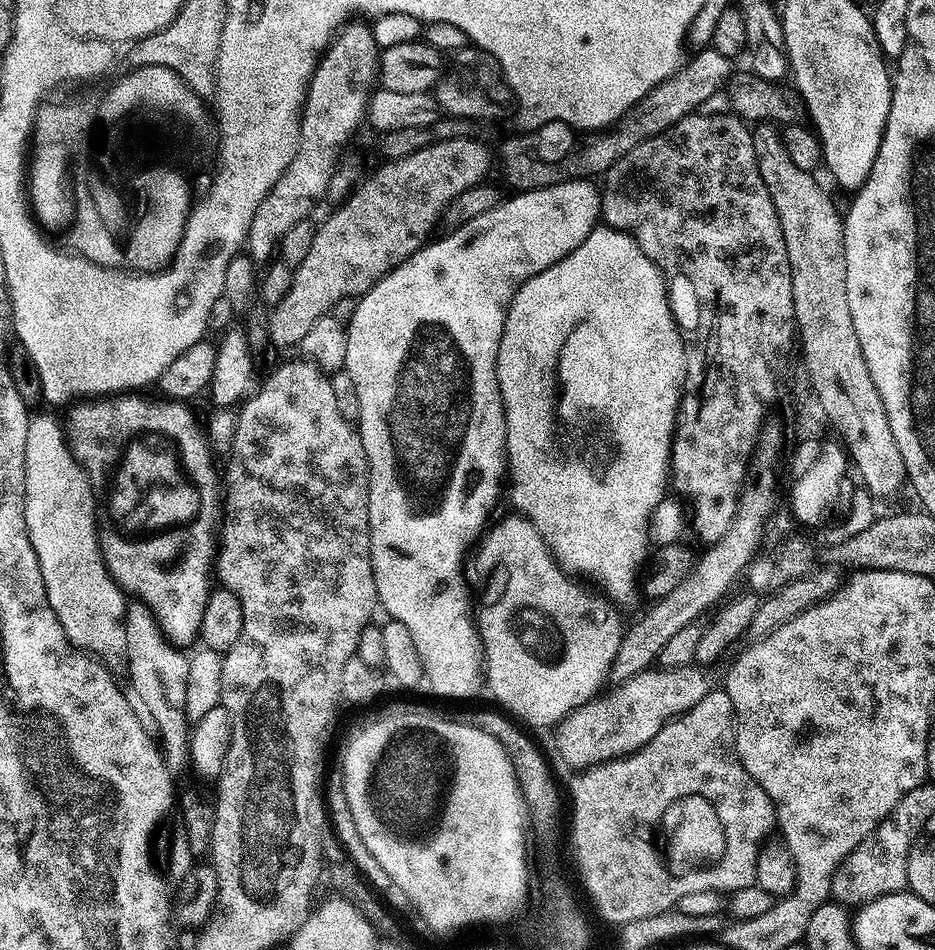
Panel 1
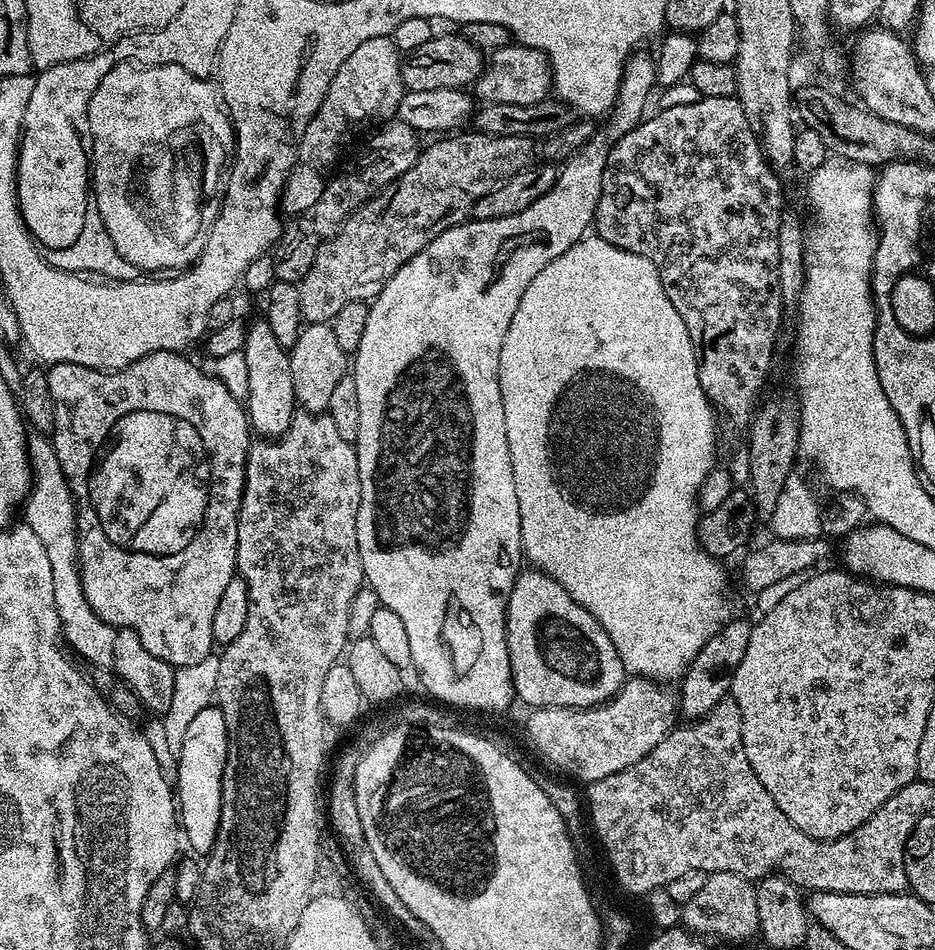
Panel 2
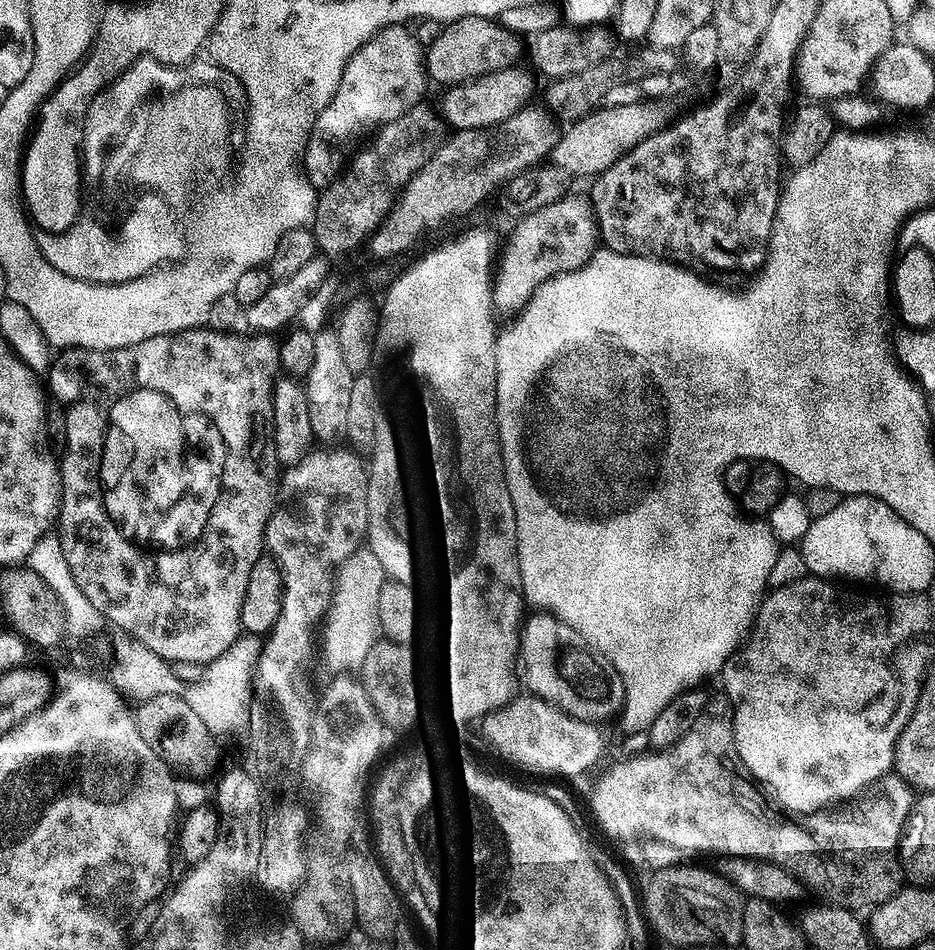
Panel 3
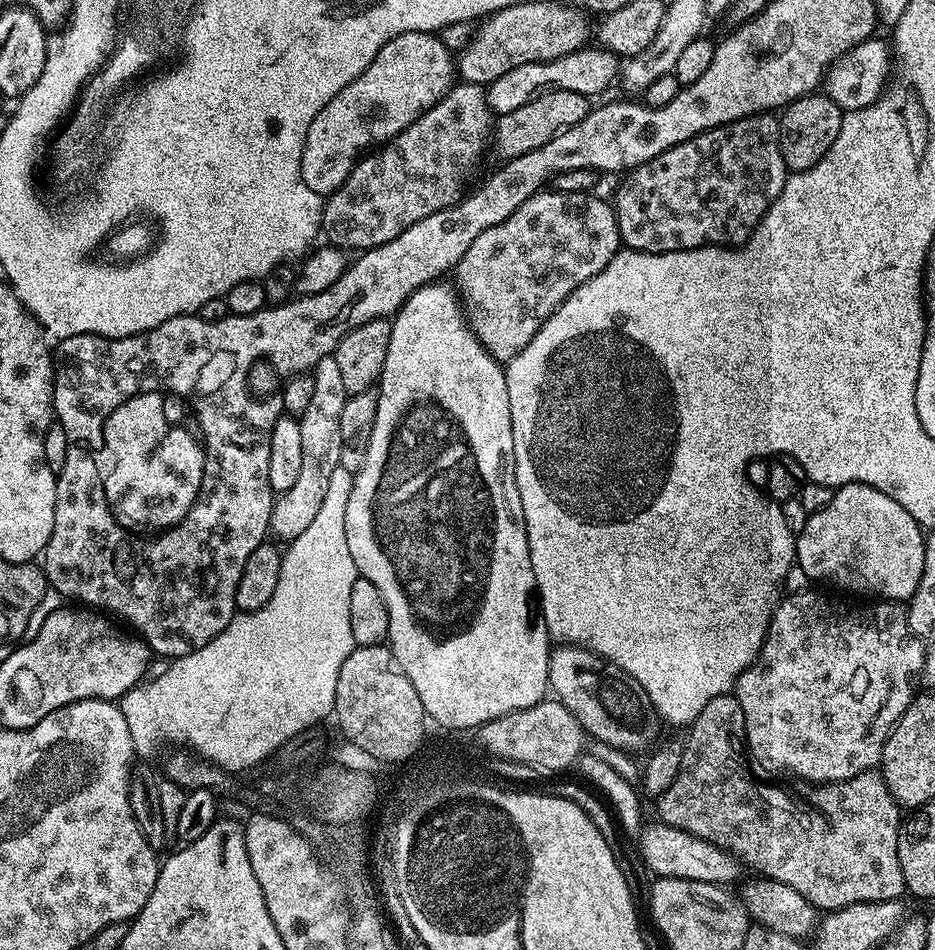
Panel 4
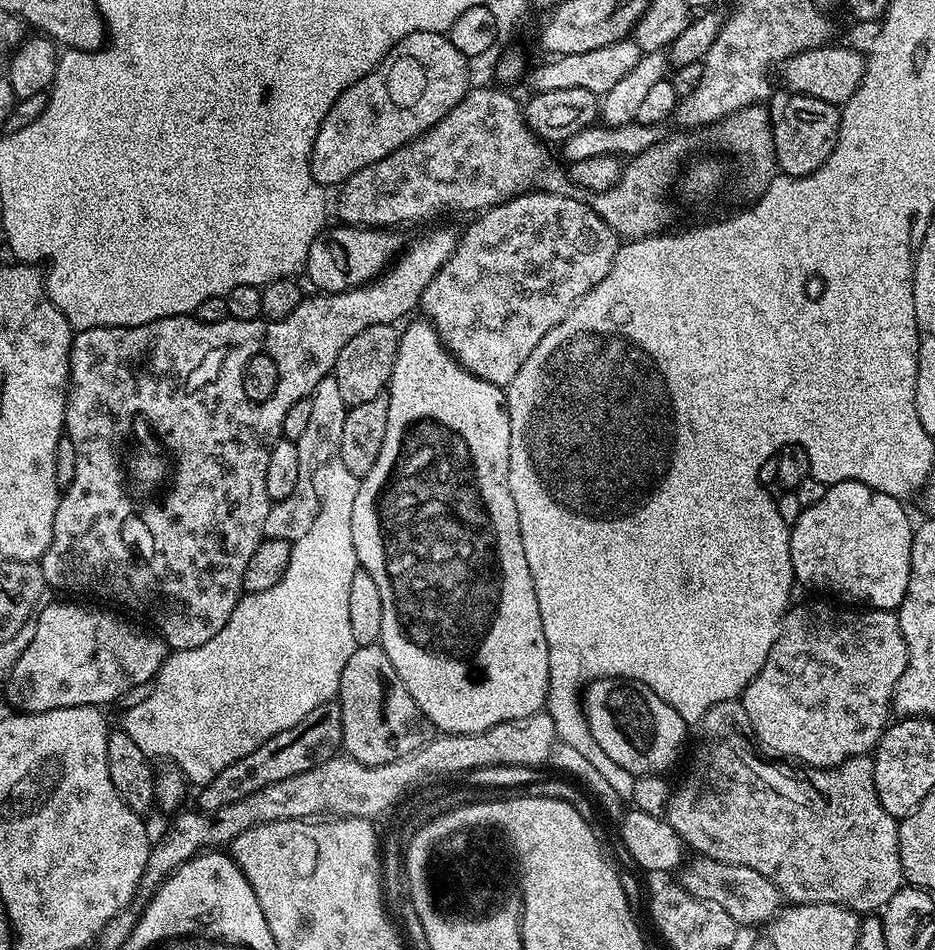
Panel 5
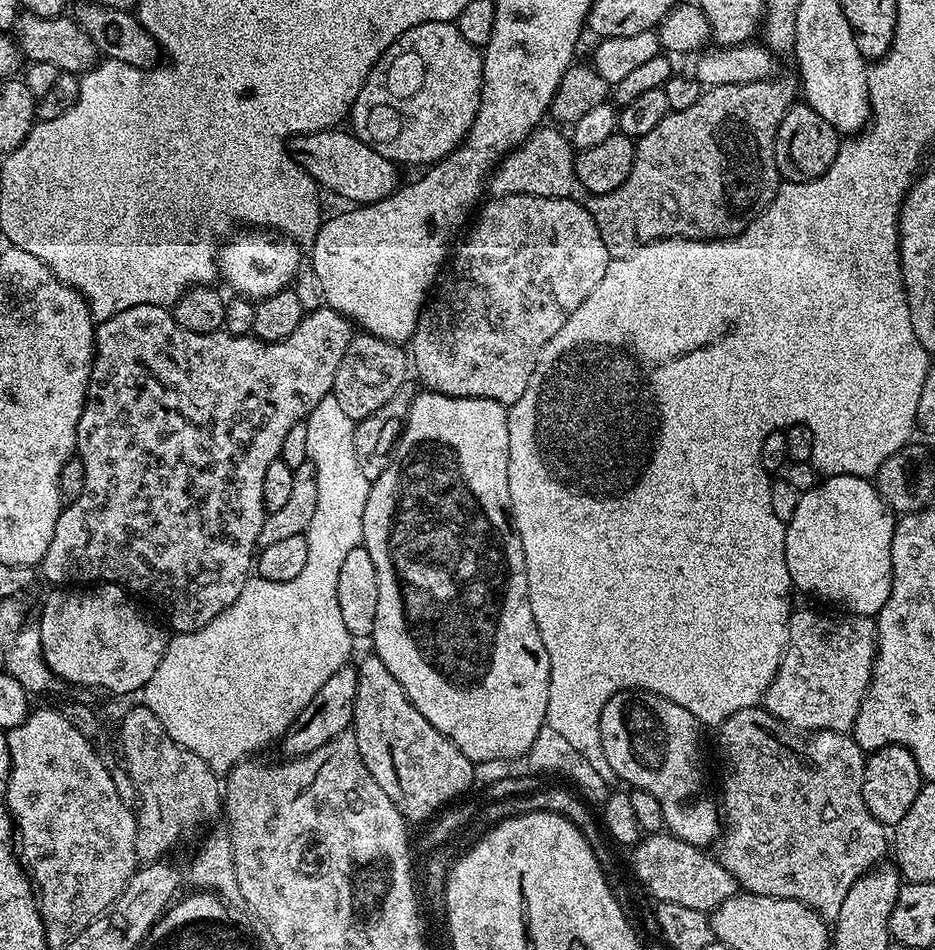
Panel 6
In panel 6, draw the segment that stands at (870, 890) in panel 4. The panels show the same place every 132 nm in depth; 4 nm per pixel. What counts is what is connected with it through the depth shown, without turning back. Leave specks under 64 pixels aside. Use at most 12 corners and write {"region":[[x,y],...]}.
{"region":[[719,725],[745,893],[835,921],[883,861],[851,735]]}

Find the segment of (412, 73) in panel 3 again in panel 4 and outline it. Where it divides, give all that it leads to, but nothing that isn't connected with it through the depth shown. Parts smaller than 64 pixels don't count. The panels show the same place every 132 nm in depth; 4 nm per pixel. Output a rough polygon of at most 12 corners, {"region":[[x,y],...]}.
{"region":[[439,35],[390,38],[310,122],[321,198],[453,83]]}

